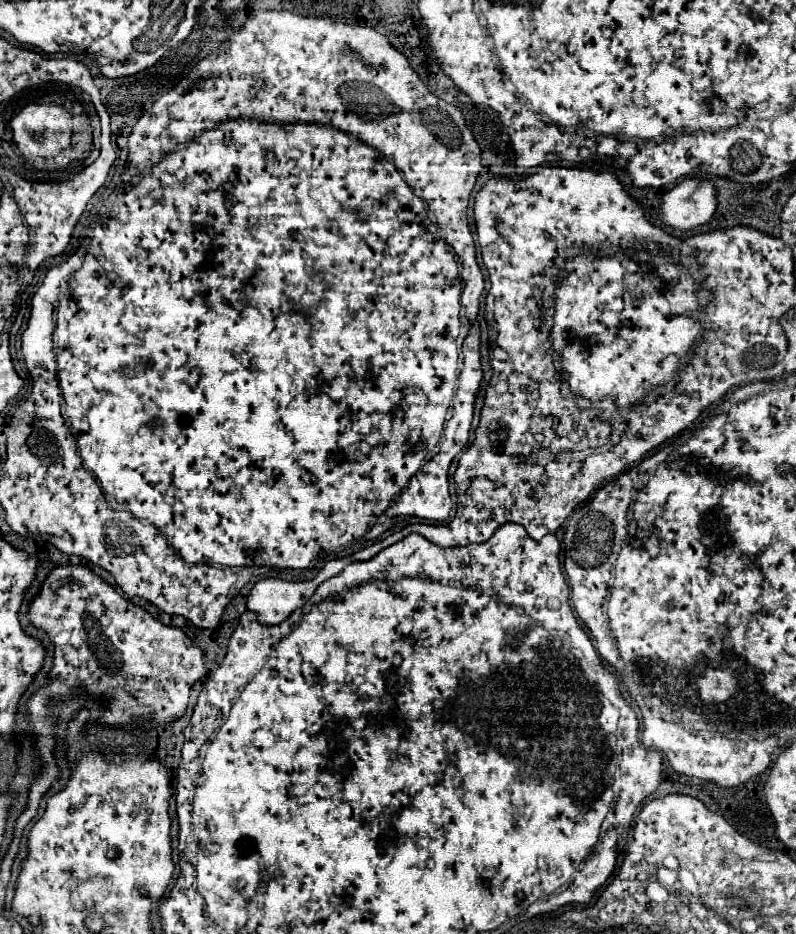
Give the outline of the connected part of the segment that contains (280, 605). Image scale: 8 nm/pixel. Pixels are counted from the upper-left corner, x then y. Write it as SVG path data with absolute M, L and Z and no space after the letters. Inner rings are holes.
M265 578L259 580L253 590L247 596L247 608L259 614L259 622L261 624L279 624L283 622L293 610L301 608L313 594L315 590L305 588L305 582L287 582L287 580L279 580L279 578Z

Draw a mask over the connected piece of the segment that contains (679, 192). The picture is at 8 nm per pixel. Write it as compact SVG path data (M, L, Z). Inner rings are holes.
M687 178L663 196L661 220L679 230L707 224L717 210L717 188L703 178Z

